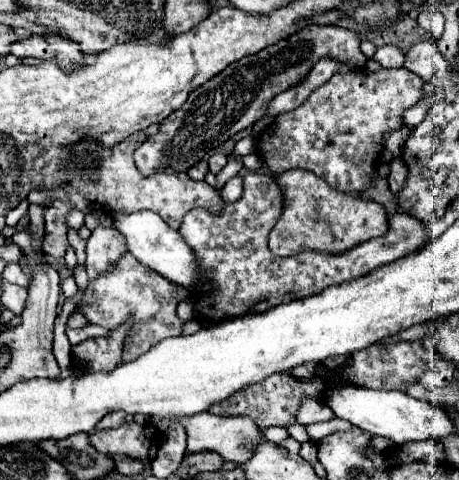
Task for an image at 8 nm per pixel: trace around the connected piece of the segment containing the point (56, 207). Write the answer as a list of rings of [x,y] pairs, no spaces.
[[[138,131],[124,141],[116,143],[114,147],[104,147],[100,141],[94,139],[82,139],[74,145],[70,145],[70,159],[64,161],[64,171],[70,175],[70,181],[64,181],[62,185],[54,189],[38,191],[44,195],[42,207],[44,207],[44,241],[42,251],[52,257],[64,257],[64,251],[68,247],[66,239],[66,213],[70,209],[80,209],[82,213],[96,213],[110,209],[126,209],[138,211],[148,209],[158,213],[172,229],[178,229],[182,223],[182,217],[186,211],[194,207],[208,207],[212,213],[218,213],[222,207],[220,193],[210,187],[206,181],[190,179],[188,173],[168,173],[168,171],[154,171],[152,175],[144,177],[136,163],[134,163],[134,151],[146,141],[146,133]]]

